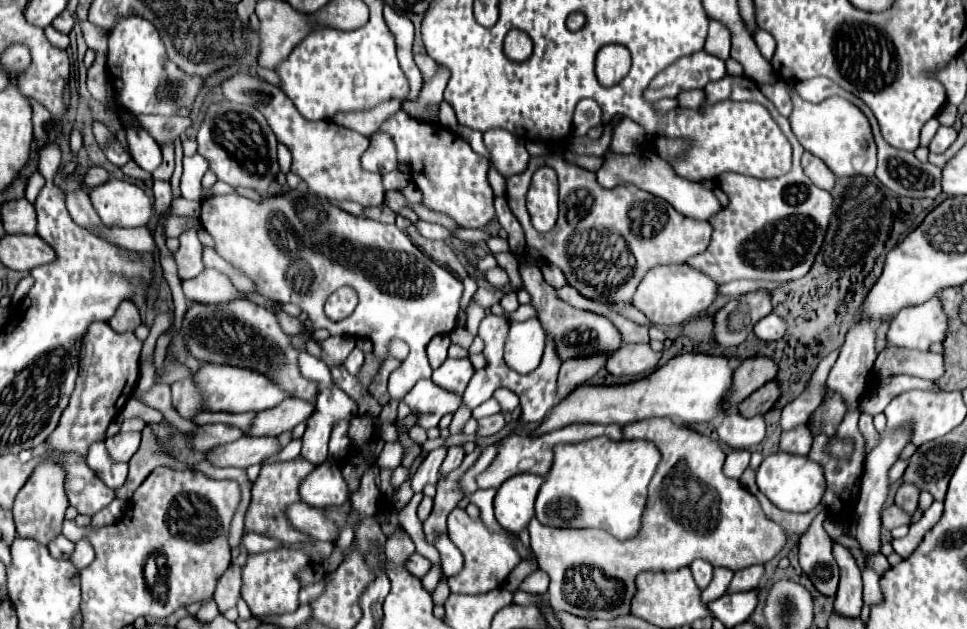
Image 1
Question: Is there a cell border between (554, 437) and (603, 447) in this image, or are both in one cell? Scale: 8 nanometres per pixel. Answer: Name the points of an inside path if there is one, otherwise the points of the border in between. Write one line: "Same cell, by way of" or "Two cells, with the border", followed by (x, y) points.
Two cells, with the border (545, 477), (551, 468), (555, 445), (561, 443), (580, 443), (600, 436), (607, 436), (615, 441), (620, 441), (622, 438)

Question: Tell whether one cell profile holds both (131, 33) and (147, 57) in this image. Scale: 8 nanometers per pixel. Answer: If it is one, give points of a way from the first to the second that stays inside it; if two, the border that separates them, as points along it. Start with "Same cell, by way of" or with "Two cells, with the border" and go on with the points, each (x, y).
Same cell, by way of (143, 44)

